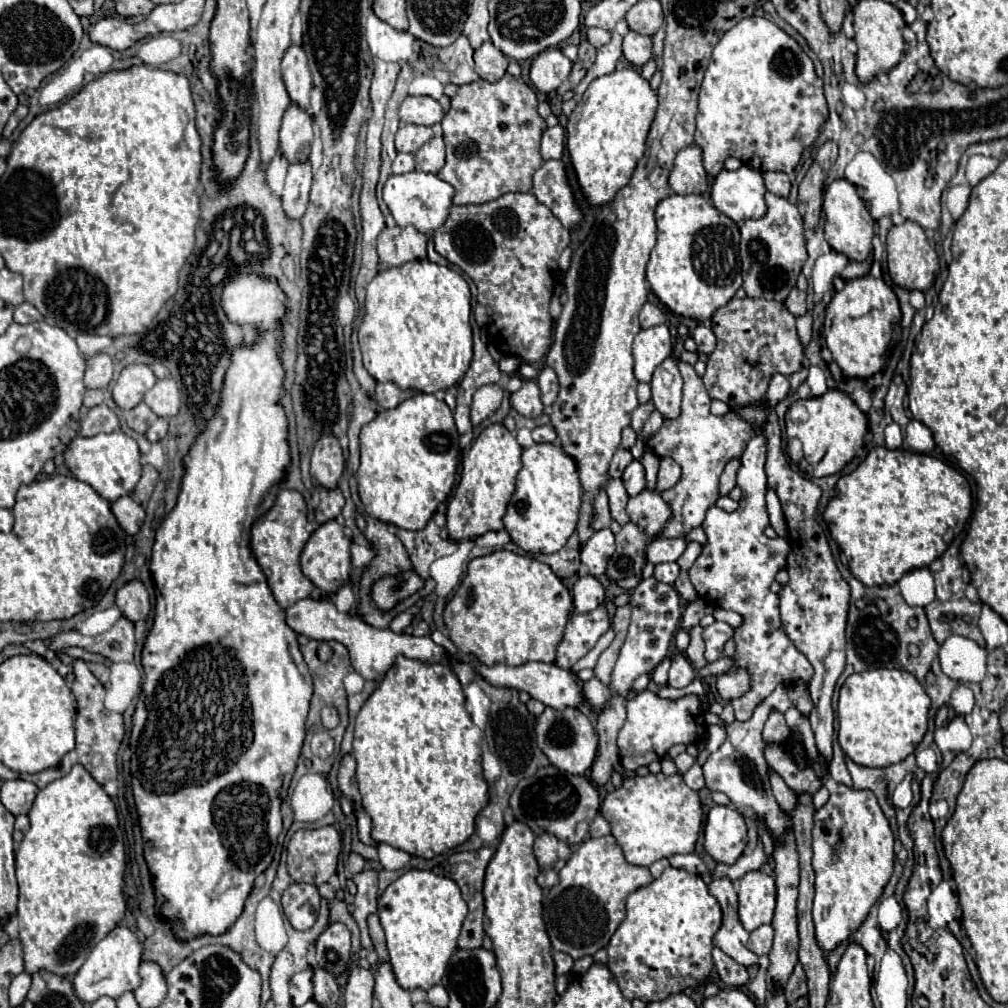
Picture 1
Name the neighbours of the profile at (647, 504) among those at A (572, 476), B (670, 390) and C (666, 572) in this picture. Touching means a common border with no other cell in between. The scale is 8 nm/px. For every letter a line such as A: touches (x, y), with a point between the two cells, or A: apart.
A: apart
B: apart
C: apart

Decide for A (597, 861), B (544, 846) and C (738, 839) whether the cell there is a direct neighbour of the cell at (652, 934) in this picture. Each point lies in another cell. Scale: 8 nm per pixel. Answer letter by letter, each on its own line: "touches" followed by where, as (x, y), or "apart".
A: touches (625, 909)
B: apart
C: apart

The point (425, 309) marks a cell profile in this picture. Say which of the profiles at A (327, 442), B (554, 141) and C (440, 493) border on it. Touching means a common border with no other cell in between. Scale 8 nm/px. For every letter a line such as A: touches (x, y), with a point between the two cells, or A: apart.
A: apart
B: apart
C: touches (425, 392)

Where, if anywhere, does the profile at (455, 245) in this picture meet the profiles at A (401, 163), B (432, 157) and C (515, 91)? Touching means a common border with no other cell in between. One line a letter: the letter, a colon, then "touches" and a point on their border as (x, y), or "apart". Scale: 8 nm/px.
A: apart
B: apart
C: touches (492, 199)

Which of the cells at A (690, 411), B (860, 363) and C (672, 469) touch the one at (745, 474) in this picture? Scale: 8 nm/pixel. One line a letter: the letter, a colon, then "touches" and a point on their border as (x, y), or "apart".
A: touches (748, 443)
B: apart
C: apart

